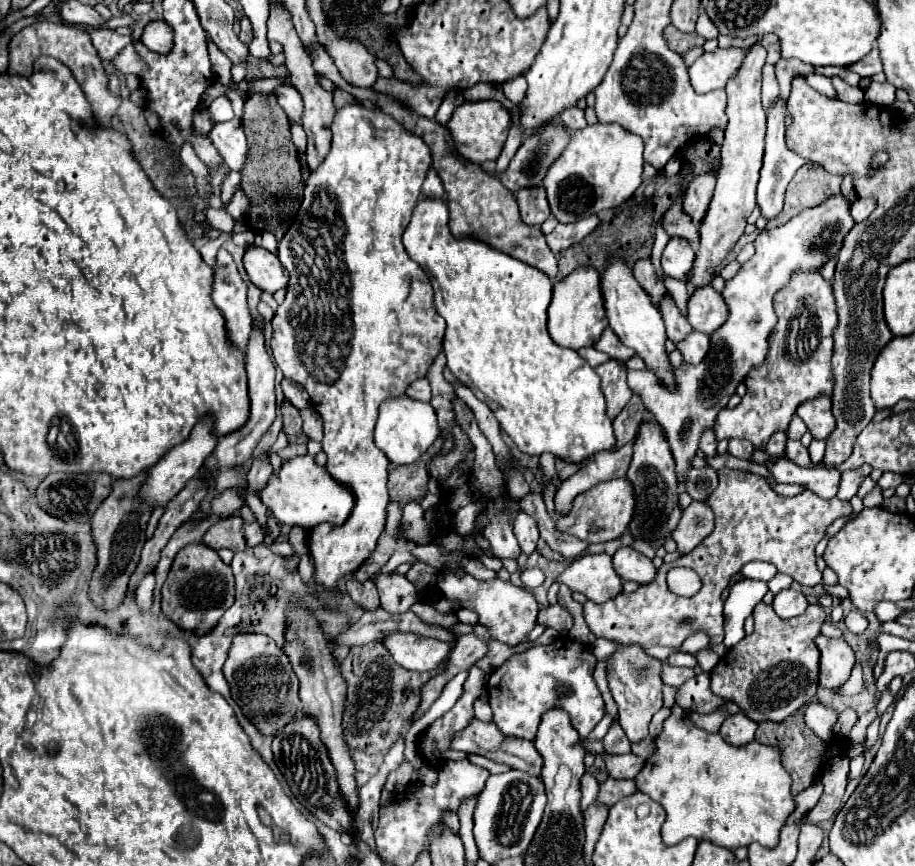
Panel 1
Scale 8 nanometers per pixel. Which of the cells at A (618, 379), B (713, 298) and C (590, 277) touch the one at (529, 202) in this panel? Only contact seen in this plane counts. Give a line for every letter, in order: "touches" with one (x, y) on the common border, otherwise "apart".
A: apart
B: apart
C: apart

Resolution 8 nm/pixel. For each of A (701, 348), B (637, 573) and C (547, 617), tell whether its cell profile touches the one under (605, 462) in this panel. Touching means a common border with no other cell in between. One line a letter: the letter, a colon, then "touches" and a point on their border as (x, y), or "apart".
A: apart
B: apart
C: apart

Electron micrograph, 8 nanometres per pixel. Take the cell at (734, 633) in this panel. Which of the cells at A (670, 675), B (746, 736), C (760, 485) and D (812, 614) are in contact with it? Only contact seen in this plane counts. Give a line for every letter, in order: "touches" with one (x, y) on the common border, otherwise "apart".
A: apart
B: apart
C: touches (723, 622)
D: touches (737, 642)

